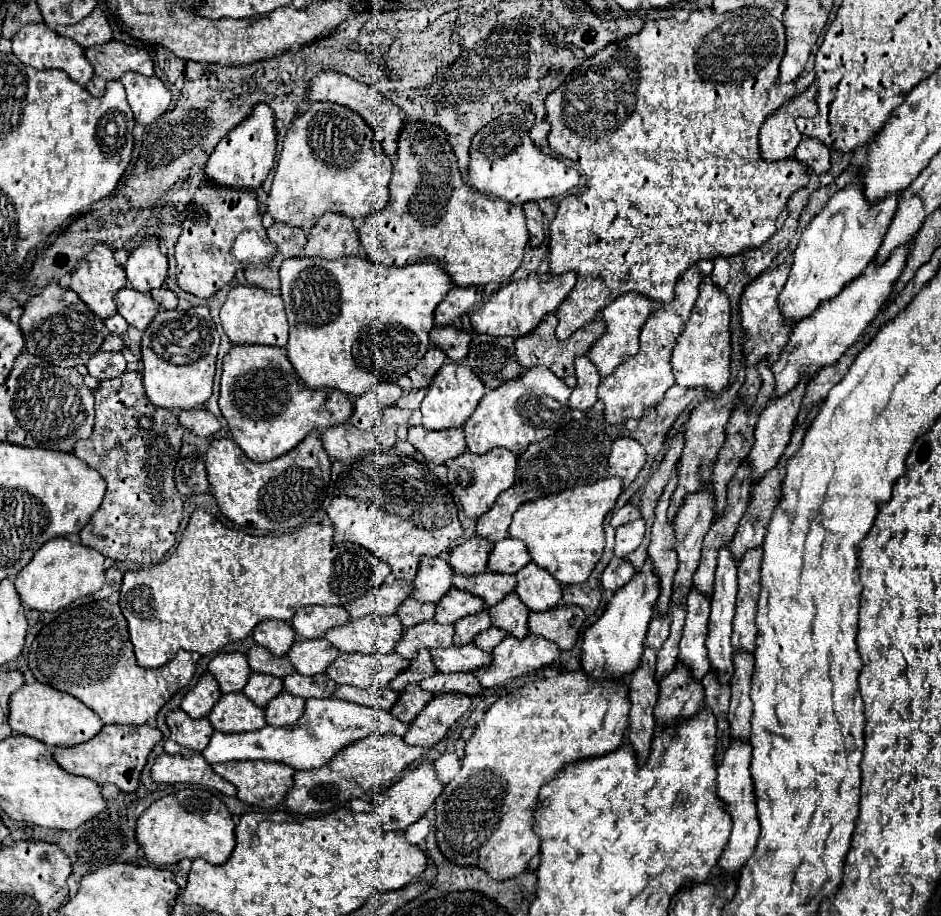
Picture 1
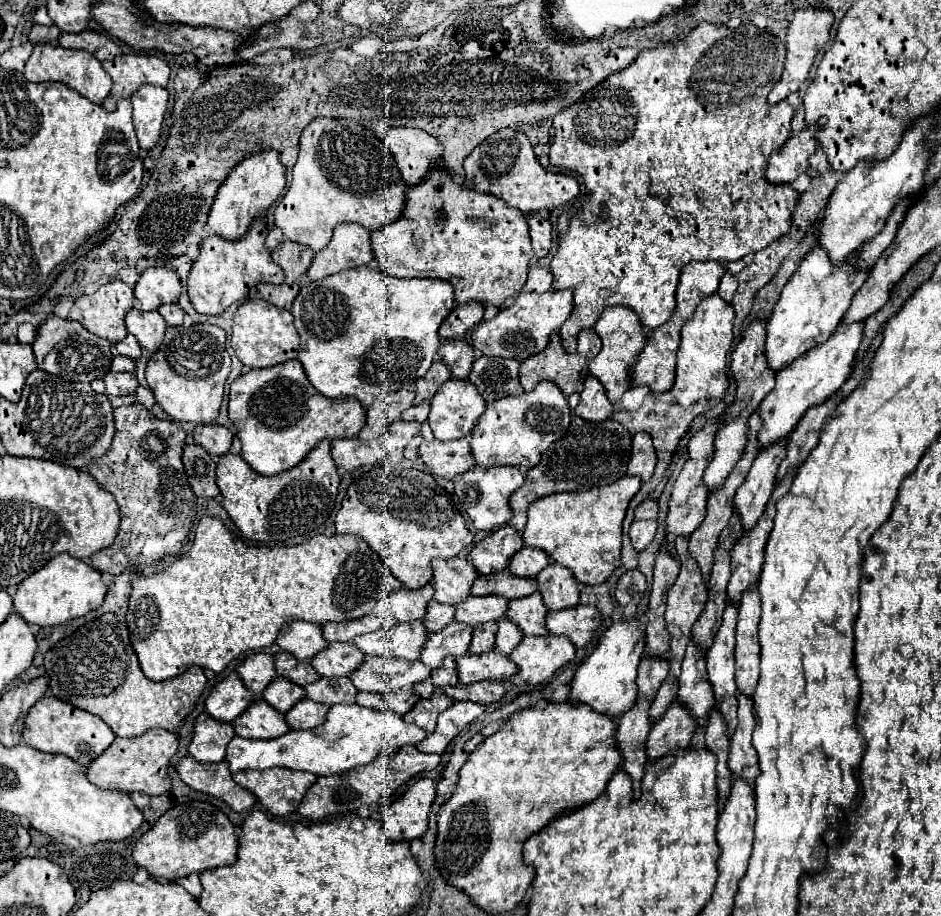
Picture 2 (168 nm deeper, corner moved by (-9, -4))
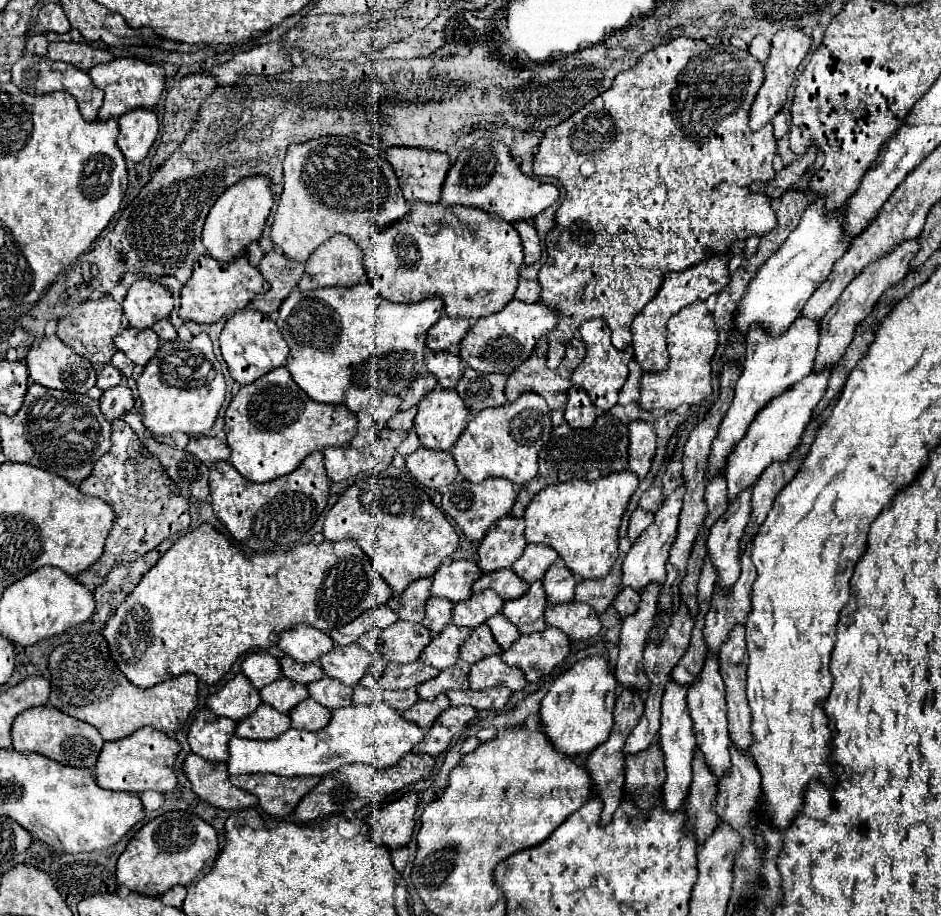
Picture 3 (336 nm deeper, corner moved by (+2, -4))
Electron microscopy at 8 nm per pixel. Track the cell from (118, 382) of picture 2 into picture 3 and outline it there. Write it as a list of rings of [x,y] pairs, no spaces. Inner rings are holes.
[[[118,384],[114,388],[108,388],[102,392],[100,396],[100,408],[104,412],[104,416],[108,420],[114,420],[114,418],[120,418],[122,414],[126,414],[130,408],[134,406],[134,398],[132,398],[132,392],[128,386],[124,384]]]

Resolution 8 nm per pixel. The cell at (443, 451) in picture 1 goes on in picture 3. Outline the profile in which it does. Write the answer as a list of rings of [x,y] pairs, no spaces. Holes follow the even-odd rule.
[[[422,446],[406,456],[406,468],[412,478],[434,490],[448,486],[458,476],[458,468],[450,452],[432,452]]]

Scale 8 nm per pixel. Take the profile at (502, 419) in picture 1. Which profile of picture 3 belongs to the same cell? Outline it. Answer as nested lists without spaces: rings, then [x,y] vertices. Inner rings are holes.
[[[524,392],[516,402],[508,402],[498,408],[484,408],[468,422],[464,436],[454,444],[452,456],[464,480],[482,482],[488,476],[508,478],[522,486],[536,476],[538,452],[552,432],[550,410],[542,396],[536,392]]]

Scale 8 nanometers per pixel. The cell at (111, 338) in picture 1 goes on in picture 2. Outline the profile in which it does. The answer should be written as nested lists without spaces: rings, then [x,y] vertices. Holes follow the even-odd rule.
[[[115,356],[113,364],[111,364],[111,370],[113,372],[131,372],[131,374],[135,374],[135,362],[131,358],[125,358],[125,356]]]

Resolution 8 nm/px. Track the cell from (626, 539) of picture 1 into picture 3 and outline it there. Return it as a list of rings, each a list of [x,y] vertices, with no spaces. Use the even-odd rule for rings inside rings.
[[[634,510],[632,516],[630,516],[630,524],[628,524],[628,540],[630,542],[636,542],[636,538],[652,524],[654,520],[654,514],[652,512],[646,512],[646,510]]]

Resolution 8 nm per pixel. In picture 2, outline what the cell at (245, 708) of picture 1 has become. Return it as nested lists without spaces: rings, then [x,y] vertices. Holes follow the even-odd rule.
[[[265,700],[253,702],[243,716],[233,722],[237,736],[243,738],[279,738],[291,728],[285,722],[285,716],[271,708]]]

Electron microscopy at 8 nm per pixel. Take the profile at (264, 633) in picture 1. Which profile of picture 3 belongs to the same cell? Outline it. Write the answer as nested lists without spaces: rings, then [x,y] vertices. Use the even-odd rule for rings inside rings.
[[[296,624],[284,630],[278,638],[278,648],[296,662],[314,662],[332,646],[334,644],[326,632],[306,624]]]

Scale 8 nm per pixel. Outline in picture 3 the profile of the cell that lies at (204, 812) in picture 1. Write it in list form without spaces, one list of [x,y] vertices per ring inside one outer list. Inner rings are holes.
[[[182,810],[166,812],[144,824],[128,842],[126,850],[118,858],[116,880],[134,892],[162,896],[176,884],[190,886],[204,872],[210,860],[216,860],[218,852],[218,832],[206,820]]]

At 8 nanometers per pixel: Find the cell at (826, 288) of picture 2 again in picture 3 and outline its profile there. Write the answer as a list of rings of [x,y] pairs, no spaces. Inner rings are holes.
[[[798,316],[788,326],[788,330],[784,330],[784,334],[780,336],[772,336],[762,324],[752,324],[752,328],[746,334],[746,360],[742,362],[742,374],[736,384],[736,396],[720,424],[720,432],[710,450],[708,478],[724,468],[728,454],[738,444],[738,440],[746,434],[756,412],[764,408],[768,400],[772,400],[774,396],[778,396],[780,392],[796,384],[814,368],[818,340],[820,340],[820,322],[810,320],[806,316]]]

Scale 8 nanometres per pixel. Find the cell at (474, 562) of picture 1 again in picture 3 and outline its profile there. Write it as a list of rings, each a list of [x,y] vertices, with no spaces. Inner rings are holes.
[[[504,516],[488,528],[486,536],[478,544],[478,568],[482,572],[494,572],[500,568],[510,568],[514,560],[526,546],[524,540],[524,520]]]

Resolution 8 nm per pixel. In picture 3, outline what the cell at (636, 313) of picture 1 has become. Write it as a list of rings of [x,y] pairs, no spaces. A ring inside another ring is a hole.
[[[592,318],[580,326],[580,336],[586,344],[586,356],[572,374],[572,384],[588,392],[598,410],[610,410],[618,402],[618,392],[628,378],[628,362],[632,360],[630,352],[620,352],[610,342],[610,328],[602,318]]]

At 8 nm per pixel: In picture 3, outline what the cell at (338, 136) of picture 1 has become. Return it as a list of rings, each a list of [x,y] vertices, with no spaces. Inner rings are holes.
[[[322,136],[318,140],[288,146],[284,158],[284,190],[274,214],[270,238],[288,258],[306,262],[320,244],[338,232],[344,232],[354,242],[364,242],[382,232],[388,224],[404,218],[404,214],[408,214],[408,204],[384,154],[373,154],[373,147],[358,142],[352,136]]]

